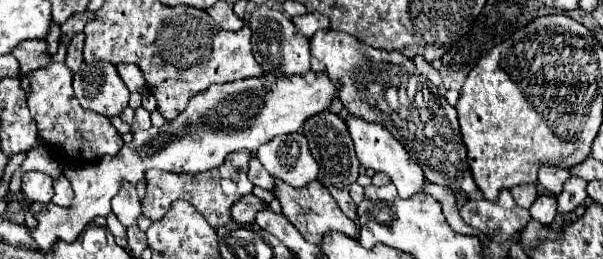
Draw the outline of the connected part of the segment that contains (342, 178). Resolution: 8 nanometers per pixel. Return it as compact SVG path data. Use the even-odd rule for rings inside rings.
M322 112L322 114L316 114L312 116L304 128L302 128L304 136L308 138L310 142L310 150L312 150L312 156L314 160L318 162L320 166L320 174L318 174L318 180L330 190L330 194L334 196L334 200L338 202L340 210L352 218L356 222L356 204L352 202L348 190L350 190L350 184L356 182L358 178L358 168L360 168L360 162L356 160L356 154L354 154L354 146L352 146L352 138L348 134L348 128L344 124L344 120L338 116L338 114L332 114L332 112Z

